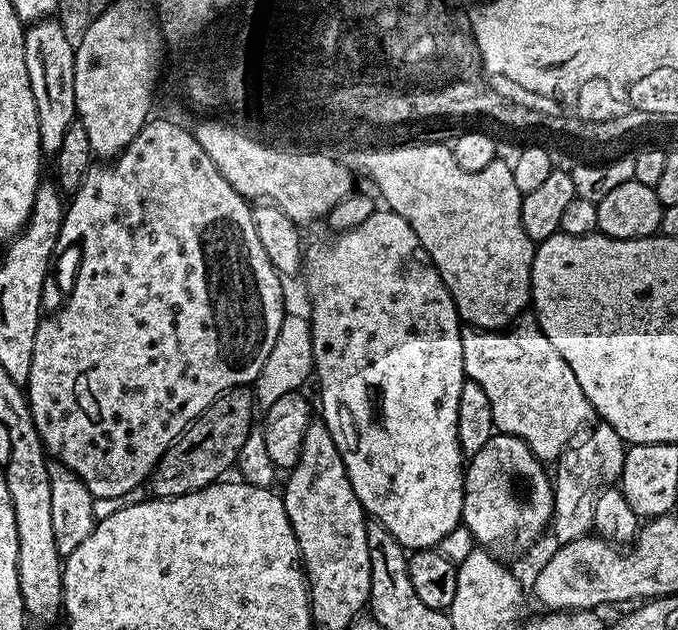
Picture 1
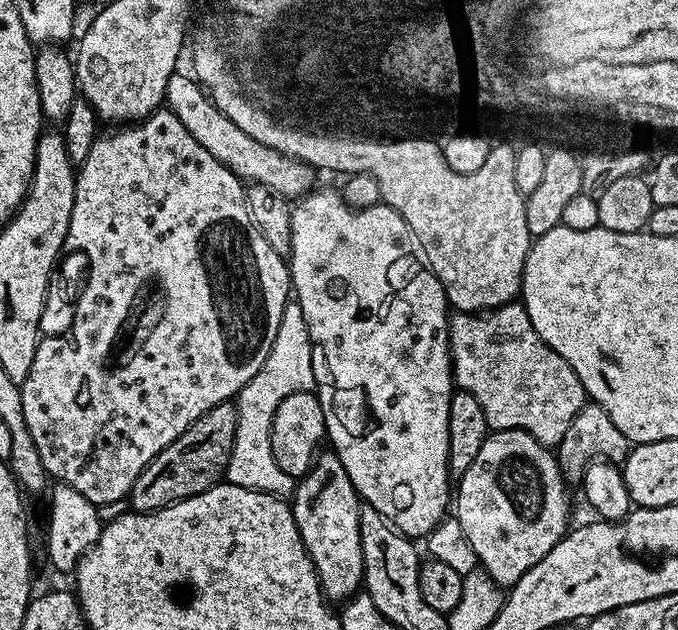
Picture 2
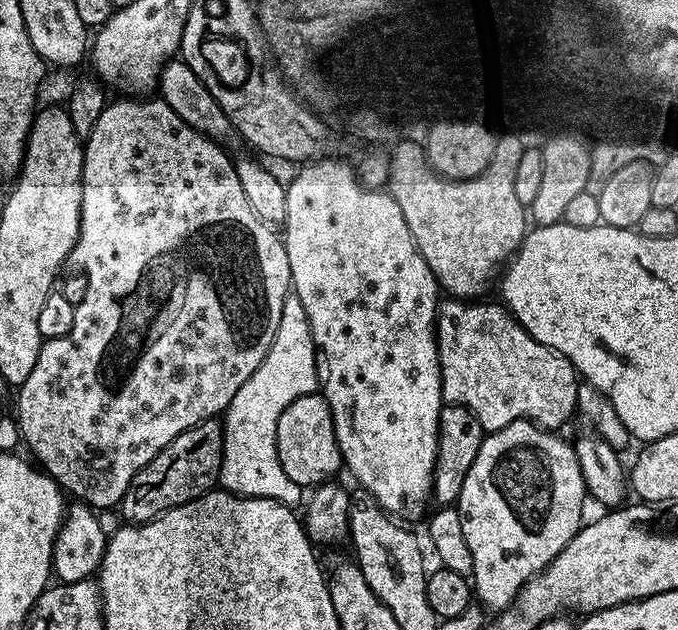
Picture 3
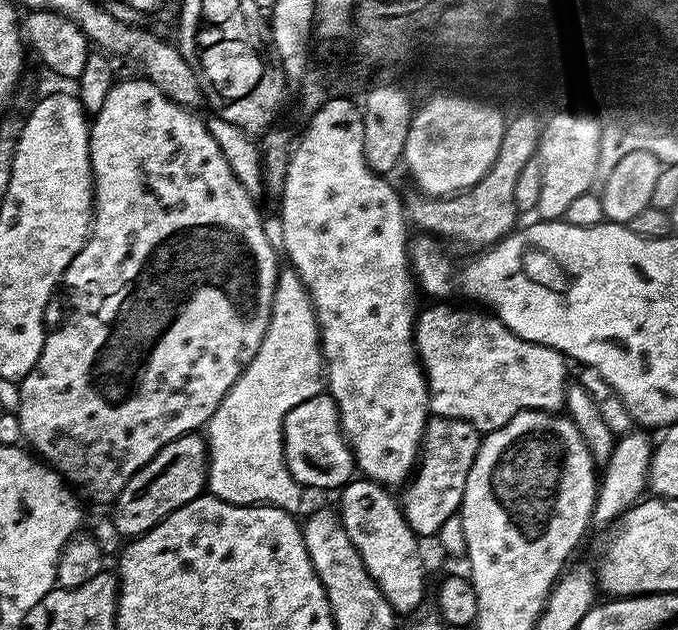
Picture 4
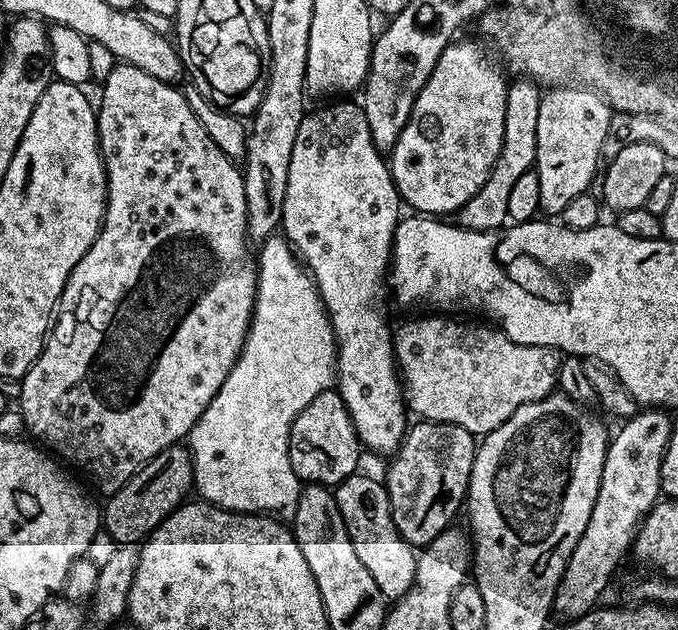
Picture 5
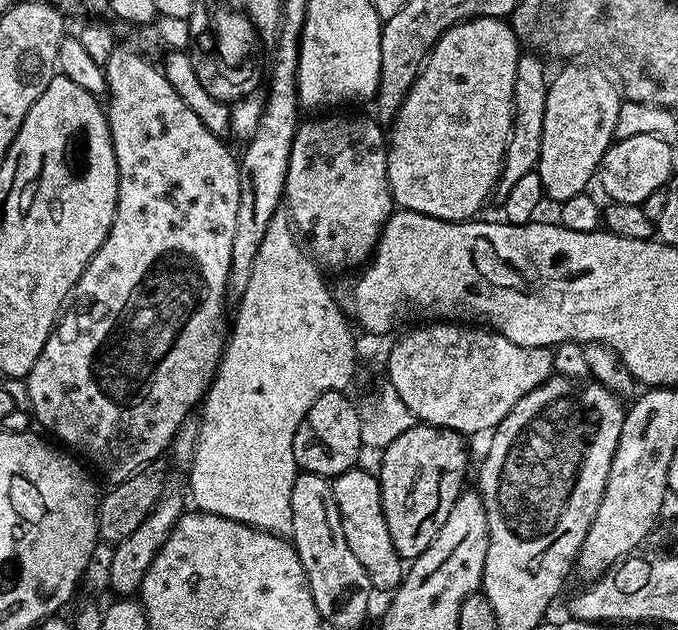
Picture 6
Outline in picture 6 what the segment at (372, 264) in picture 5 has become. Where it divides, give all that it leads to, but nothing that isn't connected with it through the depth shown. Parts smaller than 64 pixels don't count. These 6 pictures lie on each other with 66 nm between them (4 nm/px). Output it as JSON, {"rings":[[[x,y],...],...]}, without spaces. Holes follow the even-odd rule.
{"rings":[[[340,114],[325,115],[328,116],[325,120],[305,119],[297,127],[292,139],[283,199],[286,201],[287,215],[297,233],[303,237],[306,244],[308,239],[307,247],[311,255],[325,269],[356,270],[376,251],[376,244],[380,241],[384,224],[394,211],[392,192],[388,189],[386,132],[385,129],[383,132],[379,128],[381,125],[375,119],[372,121],[364,116],[336,115]]]}

